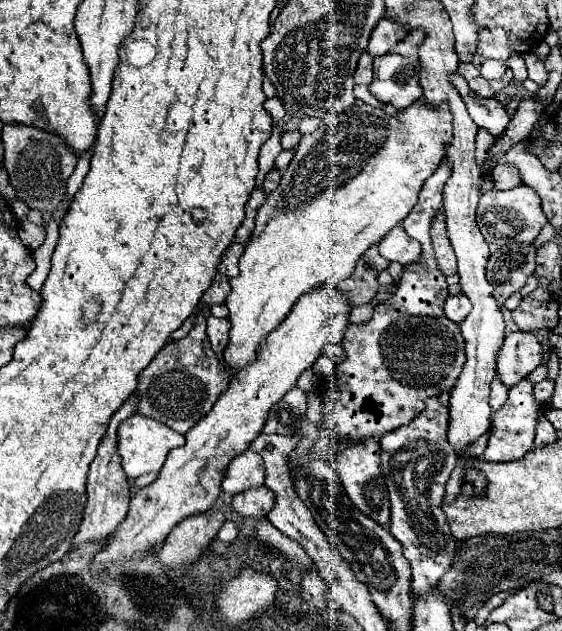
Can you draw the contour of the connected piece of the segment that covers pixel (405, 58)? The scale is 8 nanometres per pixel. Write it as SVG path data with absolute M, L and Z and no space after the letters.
M413 29L411 35L403 43L399 43L399 47L395 47L395 51L375 59L375 65L373 65L375 77L373 77L373 83L369 85L369 91L379 101L389 103L397 109L405 109L415 99L421 99L423 89L419 87L419 47L423 45L425 37L427 37L427 33L423 29Z

